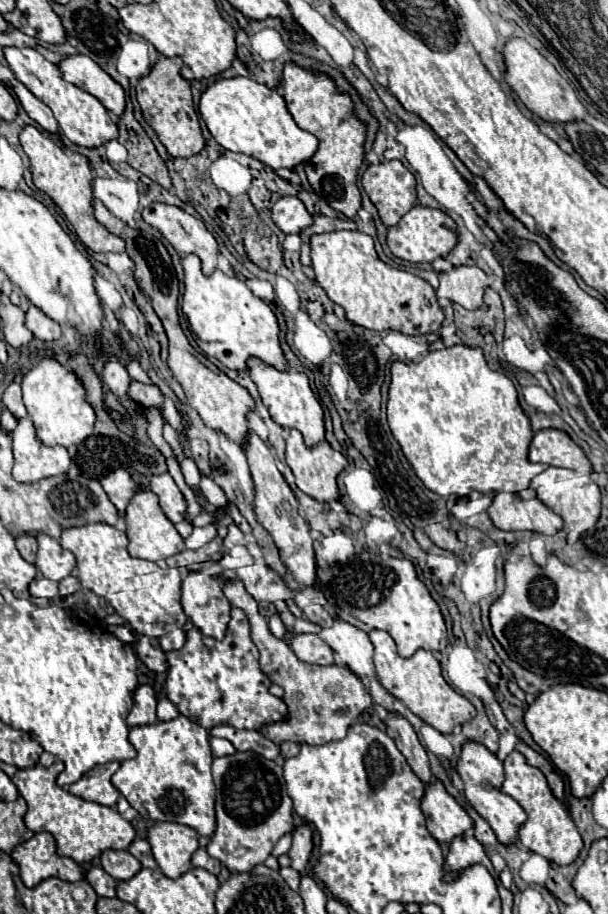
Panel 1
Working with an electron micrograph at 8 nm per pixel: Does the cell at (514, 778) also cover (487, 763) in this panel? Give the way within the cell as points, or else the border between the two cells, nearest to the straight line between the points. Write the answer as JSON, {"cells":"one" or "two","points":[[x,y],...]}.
{"cells":"two","points":[[503,762],[505,778],[503,783],[501,783],[501,791],[515,799],[527,814],[527,819],[519,827],[518,838]]}

